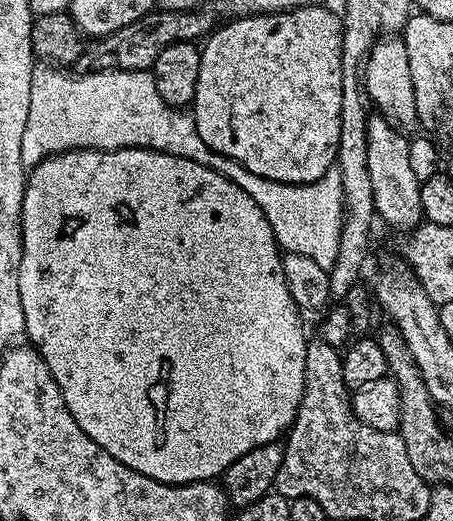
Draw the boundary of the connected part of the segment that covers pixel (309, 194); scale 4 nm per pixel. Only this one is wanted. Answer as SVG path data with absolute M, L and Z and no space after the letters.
M36 66L32 70L32 81L30 82L30 115L26 118L26 130L22 134L22 162L25 169L31 170L37 168L43 160L47 160L49 156L59 156L61 152L77 152L80 148L98 148L101 152L109 152L115 148L153 148L155 152L169 152L175 156L182 158L190 158L194 162L198 162L202 166L206 166L210 170L214 170L218 174L222 174L226 178L230 178L242 190L246 190L246 194L250 194L250 198L254 198L254 202L258 202L258 206L264 214L266 220L270 222L270 228L274 230L274 238L277 244L285 253L293 252L294 254L306 254L306 258L314 258L314 262L318 262L318 266L326 269L332 269L336 259L338 258L338 244L342 238L342 226L344 225L344 195L342 194L342 174L339 167L333 166L330 170L326 170L326 174L322 174L322 178L318 178L313 184L283 184L282 182L274 182L270 178L262 178L258 174L254 174L250 170L246 170L238 162L234 162L230 158L226 158L222 154L218 154L214 150L210 150L206 146L206 142L202 142L202 138L196 129L196 117L191 111L181 110L172 107L162 98L162 94L158 94L158 86L156 85L156 77L151 71L147 72L86 72L83 74L71 74L67 76L65 69L60 66Z

